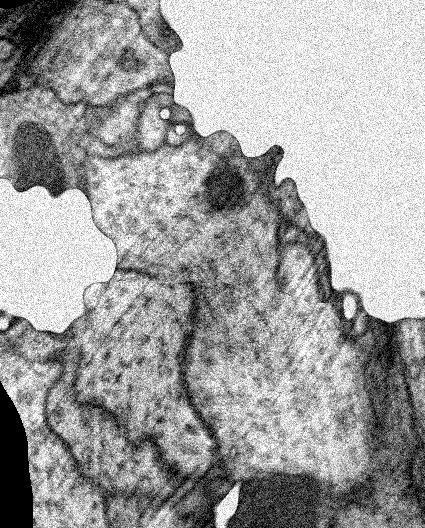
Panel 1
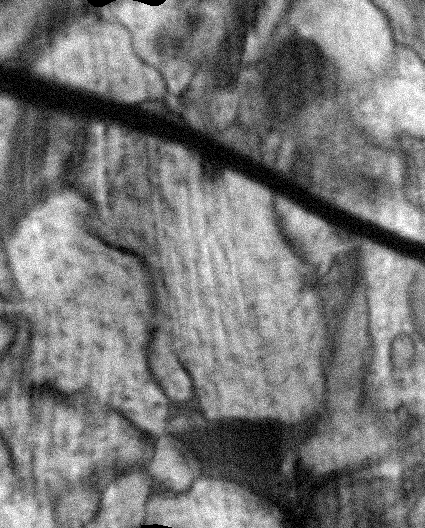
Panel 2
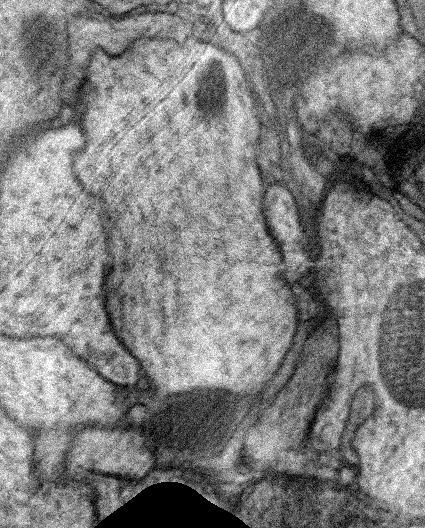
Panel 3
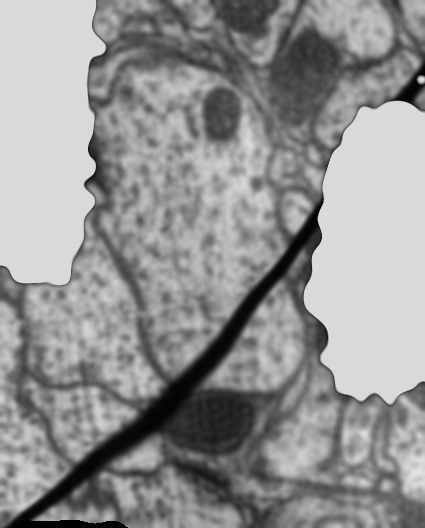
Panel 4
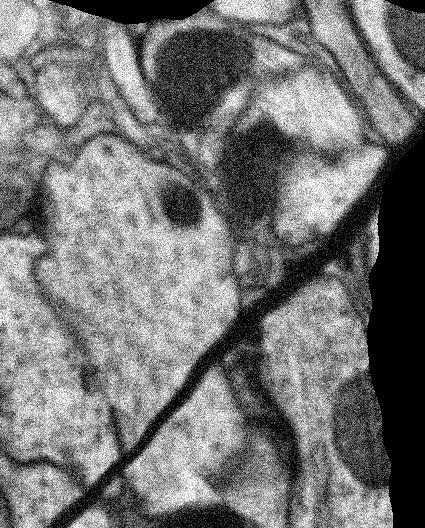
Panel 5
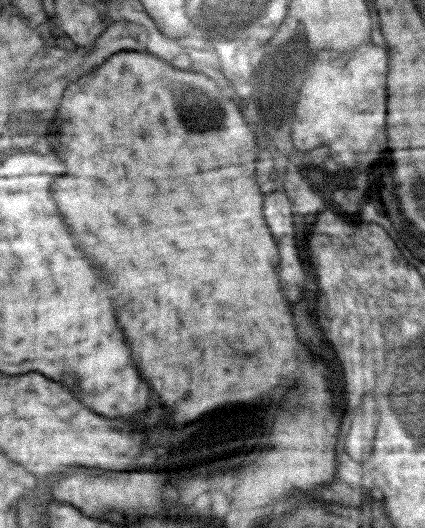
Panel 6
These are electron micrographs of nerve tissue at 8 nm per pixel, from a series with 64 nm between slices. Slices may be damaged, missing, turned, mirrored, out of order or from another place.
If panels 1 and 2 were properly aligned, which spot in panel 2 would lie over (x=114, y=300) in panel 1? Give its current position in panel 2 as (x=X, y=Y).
(x=63, y=273)

